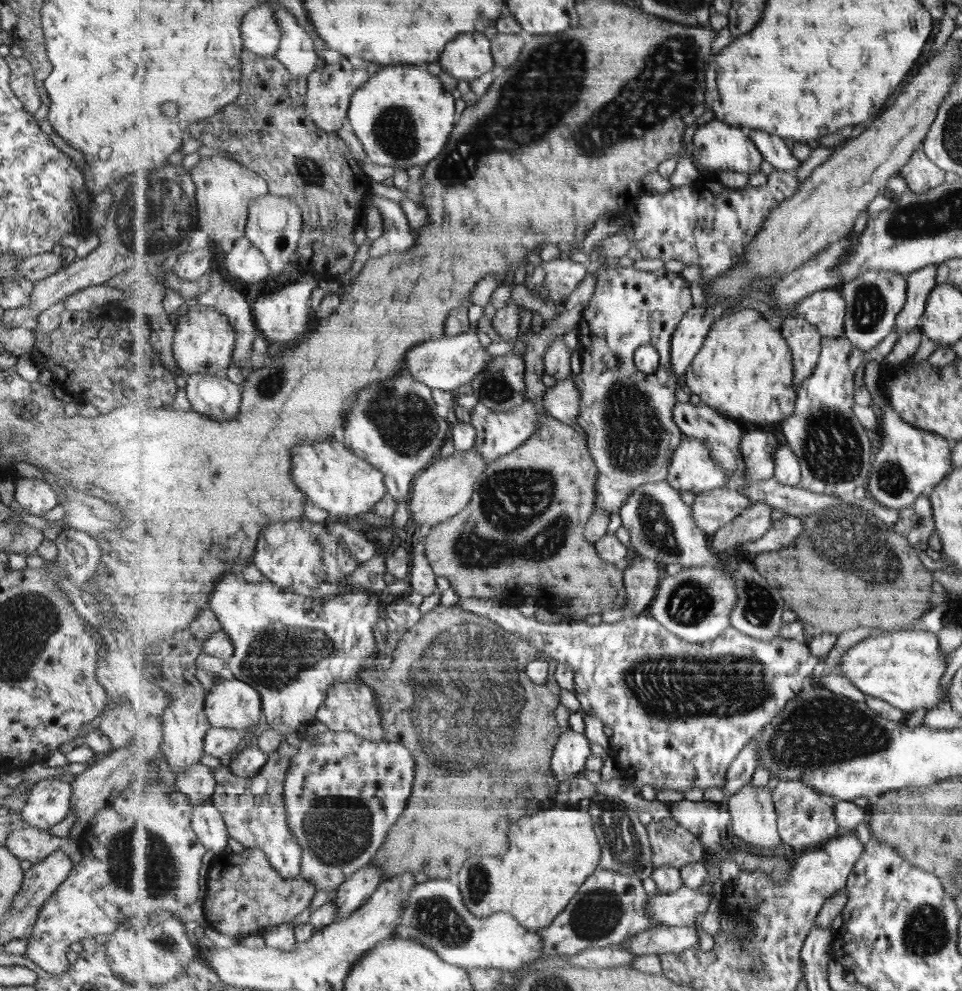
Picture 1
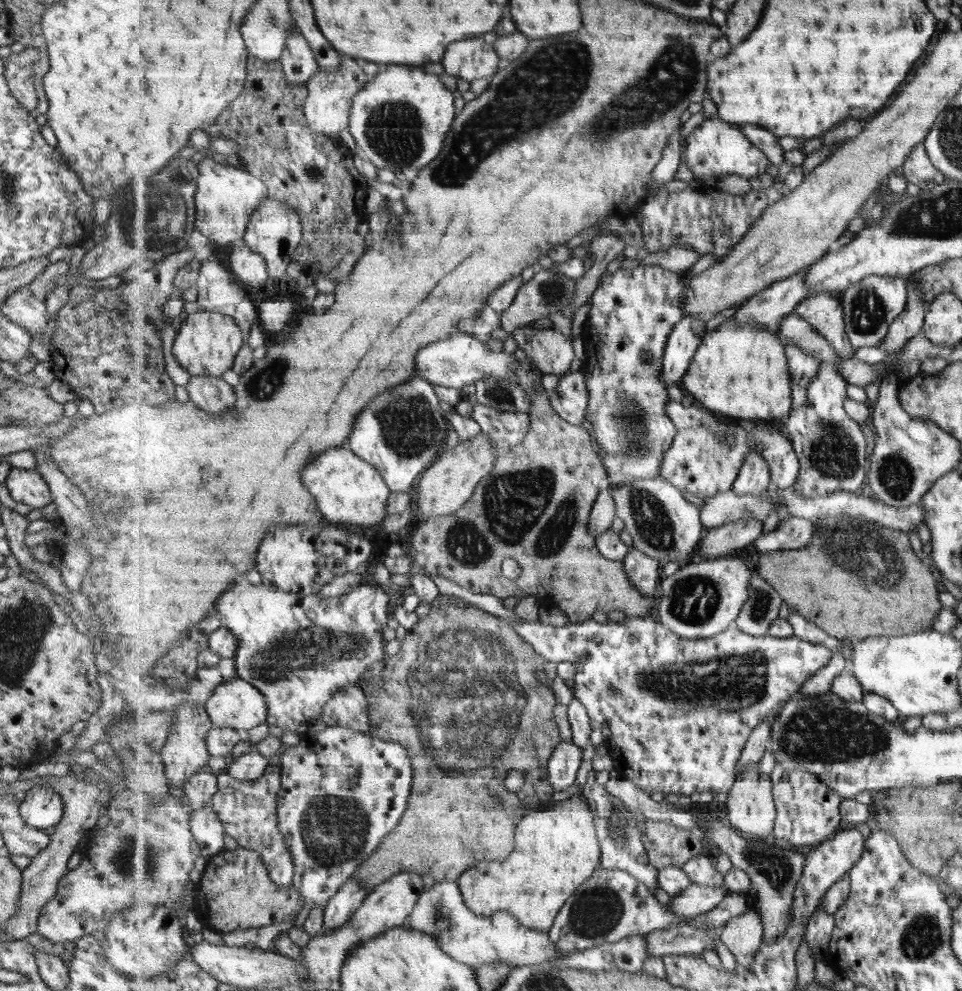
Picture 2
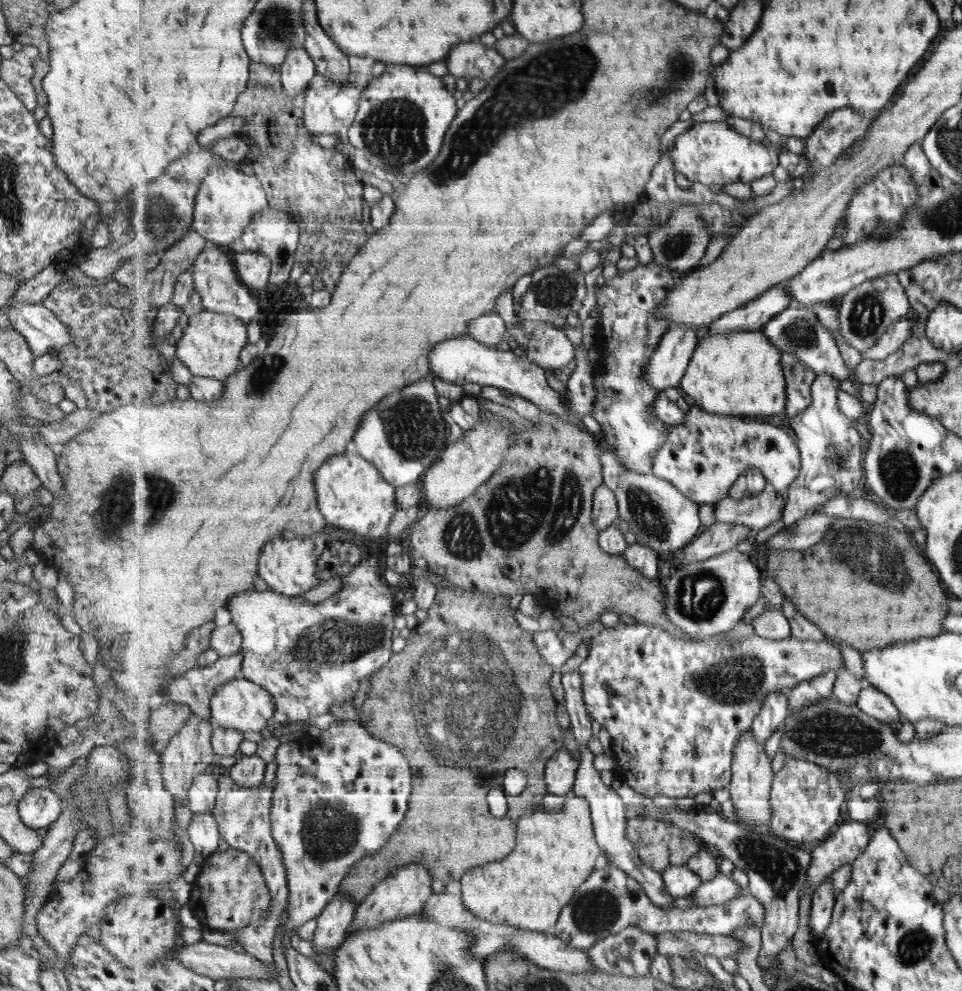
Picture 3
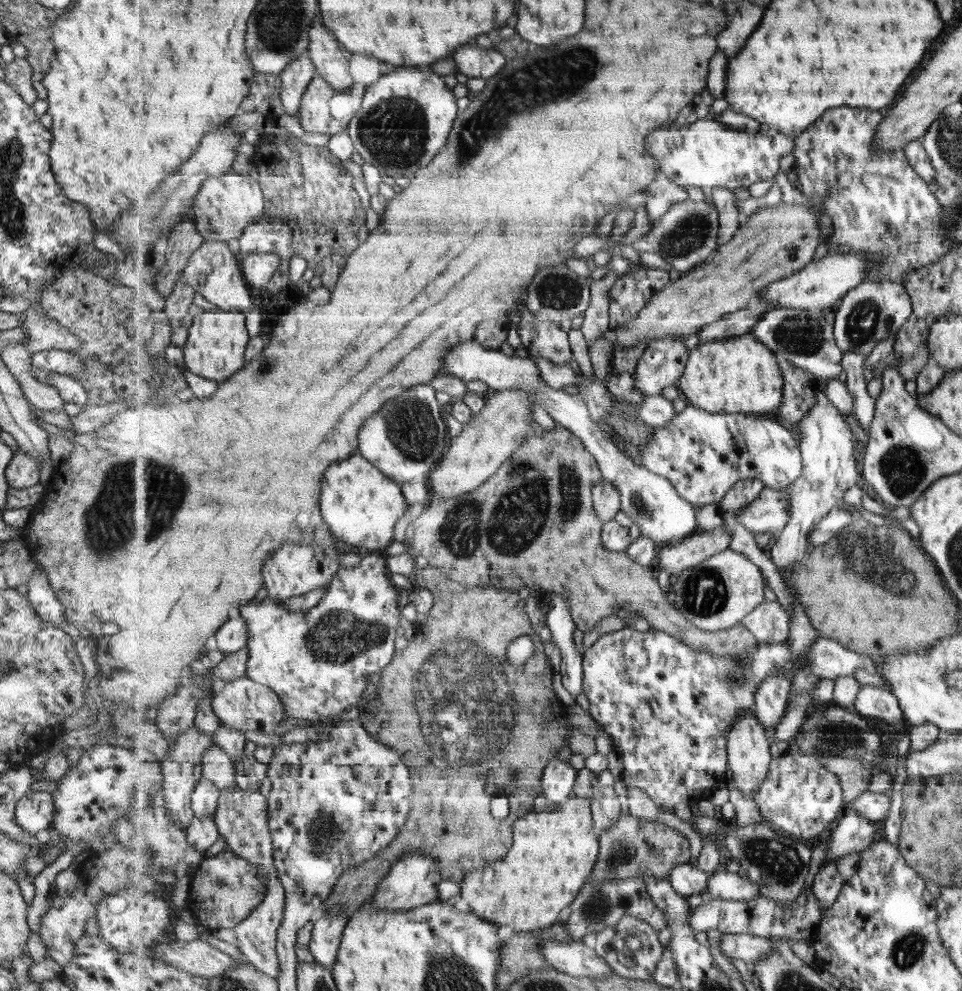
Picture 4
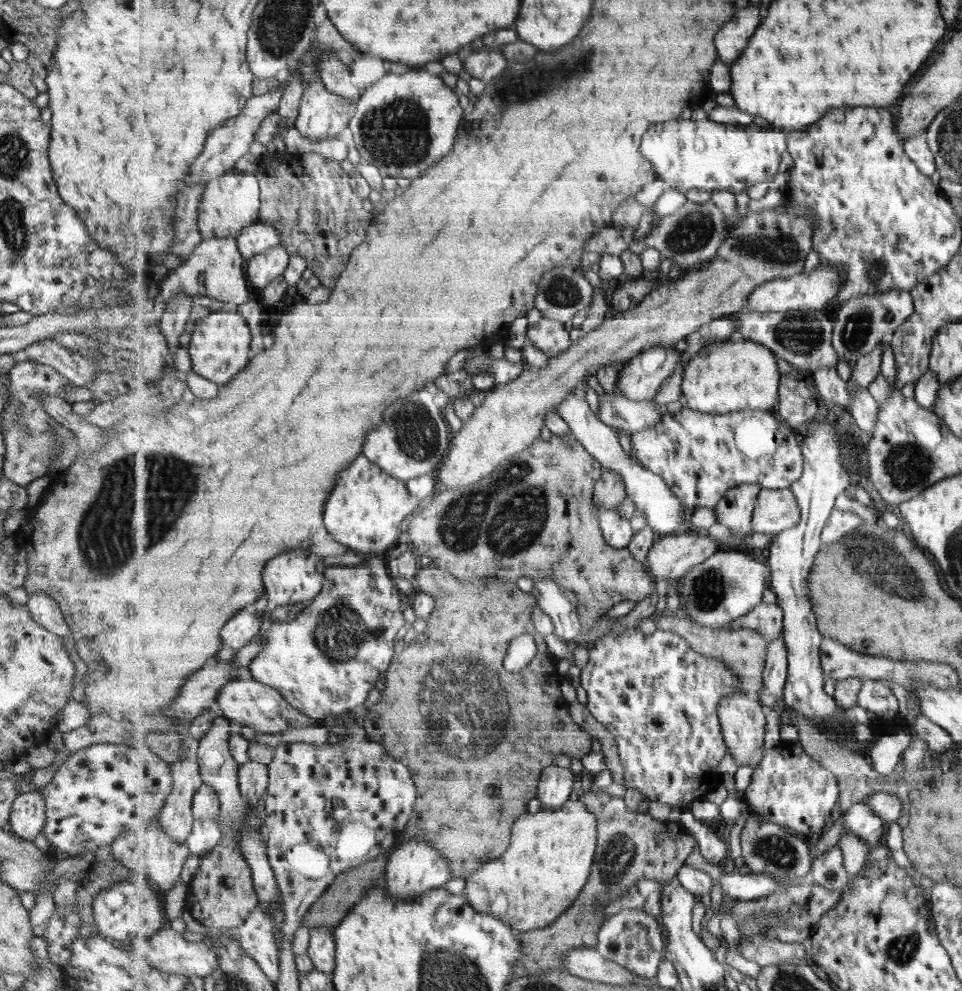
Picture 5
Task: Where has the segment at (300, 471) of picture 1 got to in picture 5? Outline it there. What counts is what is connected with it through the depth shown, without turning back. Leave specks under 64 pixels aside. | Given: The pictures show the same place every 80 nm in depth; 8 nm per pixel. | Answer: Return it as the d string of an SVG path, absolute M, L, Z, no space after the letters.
M360 455L354 464L339 473L335 490L324 512L324 523L327 530L351 550L381 555L399 541L401 522L405 516L416 513L420 501L411 496L404 480L392 477L367 456Z

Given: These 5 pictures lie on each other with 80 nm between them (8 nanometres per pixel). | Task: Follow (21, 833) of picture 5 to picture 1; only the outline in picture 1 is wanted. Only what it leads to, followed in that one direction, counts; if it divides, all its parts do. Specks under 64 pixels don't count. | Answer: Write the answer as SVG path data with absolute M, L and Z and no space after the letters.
M50 777L32 784L19 816L31 827L43 830L61 822L70 808L70 783Z

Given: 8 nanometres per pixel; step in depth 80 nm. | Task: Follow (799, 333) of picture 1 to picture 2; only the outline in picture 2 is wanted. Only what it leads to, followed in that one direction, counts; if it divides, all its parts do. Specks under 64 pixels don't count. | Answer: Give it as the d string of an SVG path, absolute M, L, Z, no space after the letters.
M787 342L786 350L793 390L793 409L797 409L807 403L809 385L815 380L822 364L819 357L809 355L795 343Z

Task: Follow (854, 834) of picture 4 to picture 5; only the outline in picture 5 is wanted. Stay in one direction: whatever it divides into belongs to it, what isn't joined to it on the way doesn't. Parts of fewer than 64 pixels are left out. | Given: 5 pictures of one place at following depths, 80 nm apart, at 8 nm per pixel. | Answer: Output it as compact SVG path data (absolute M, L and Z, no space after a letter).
M859 803L855 804L845 816L843 816L842 834L857 834L861 840L865 840L869 846L880 846L881 838L885 834L885 821L875 812L871 806Z

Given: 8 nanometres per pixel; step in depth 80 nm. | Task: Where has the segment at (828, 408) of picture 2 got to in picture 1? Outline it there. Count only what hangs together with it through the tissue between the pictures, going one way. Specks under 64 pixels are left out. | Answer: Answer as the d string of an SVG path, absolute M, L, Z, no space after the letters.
M845 335L837 339L835 339L835 337L832 337L831 339L822 339L821 359L819 359L819 363L817 363L817 369L815 369L813 376L807 378L807 381L799 387L799 391L797 391L798 399L796 400L796 409L794 410L794 414L791 415L789 419L782 421L780 425L782 434L785 436L787 444L794 449L795 455L799 458L800 464L802 465L802 479L799 485L807 490L810 490L811 492L817 493L818 495L830 494L846 497L851 496L852 492L855 492L859 486L865 486L873 469L874 462L871 462L871 457L873 457L873 444L871 444L871 438L867 436L867 428L859 422L859 419L855 416L855 411L853 409L855 404L856 387L855 378L853 377L855 376L855 372L853 372L853 366L851 366L850 345L851 342Z

